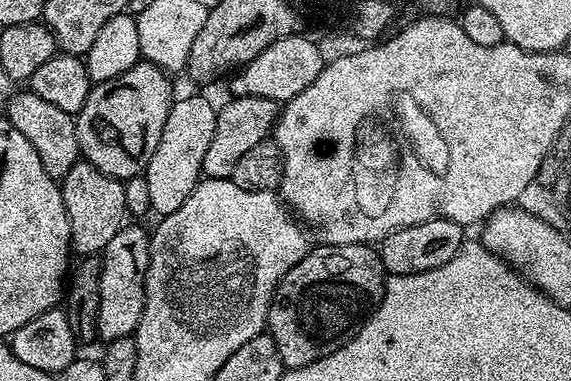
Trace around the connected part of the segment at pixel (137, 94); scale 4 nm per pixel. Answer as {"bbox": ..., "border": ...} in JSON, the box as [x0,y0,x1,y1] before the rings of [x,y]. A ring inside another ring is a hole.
{"bbox":[77,61,175,180],"border":[[[139,61],[111,81],[93,83],[89,88],[89,96],[83,109],[77,116],[77,140],[81,150],[80,158],[86,163],[95,165],[99,173],[107,173],[113,179],[127,180],[142,174],[151,161],[151,153],[155,153],[155,145],[159,145],[159,137],[163,134],[163,125],[167,121],[167,113],[175,98],[173,83],[162,67],[153,63]]]}

